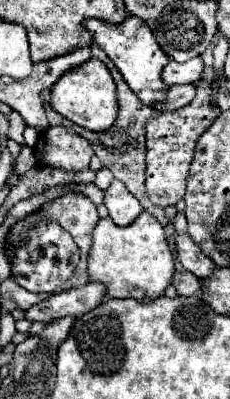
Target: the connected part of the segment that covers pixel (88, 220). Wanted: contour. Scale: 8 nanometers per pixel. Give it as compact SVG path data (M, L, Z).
M66 194L50 204L44 204L42 214L58 220L80 248L80 270L76 270L76 274L66 282L66 288L84 286L86 282L90 282L86 272L86 258L92 242L92 230L100 220L96 206L82 194Z

